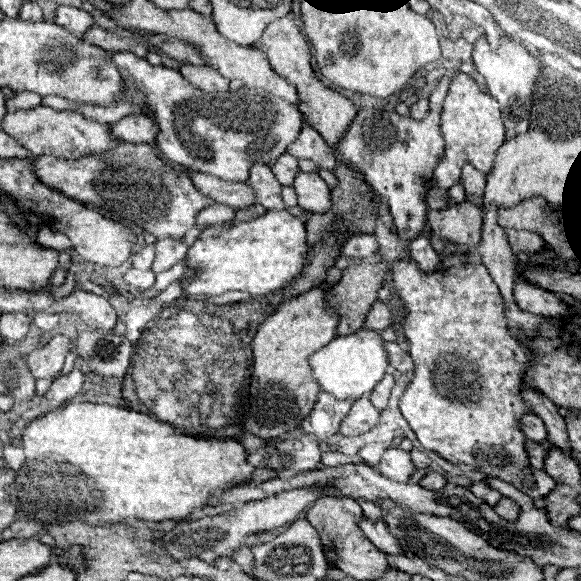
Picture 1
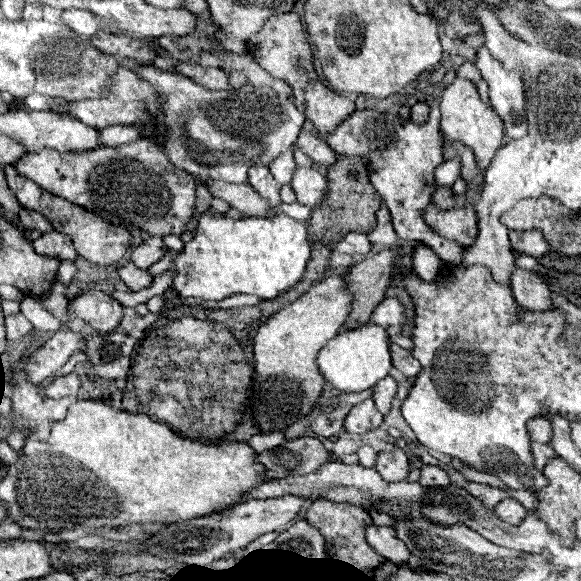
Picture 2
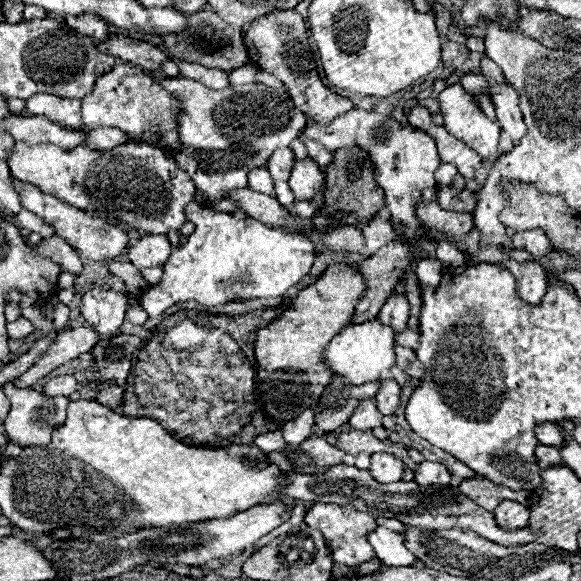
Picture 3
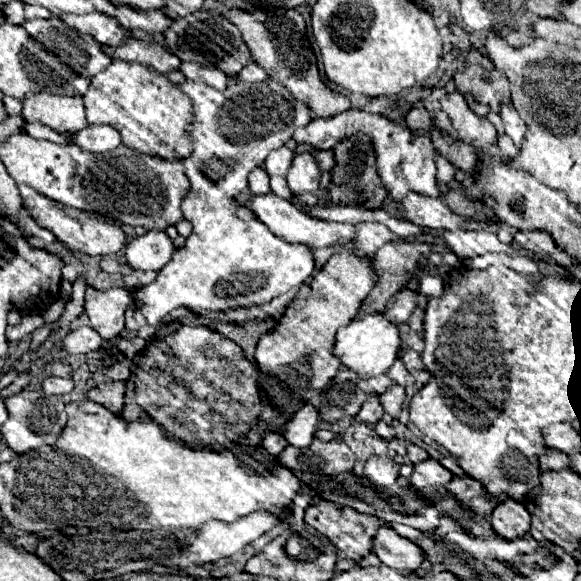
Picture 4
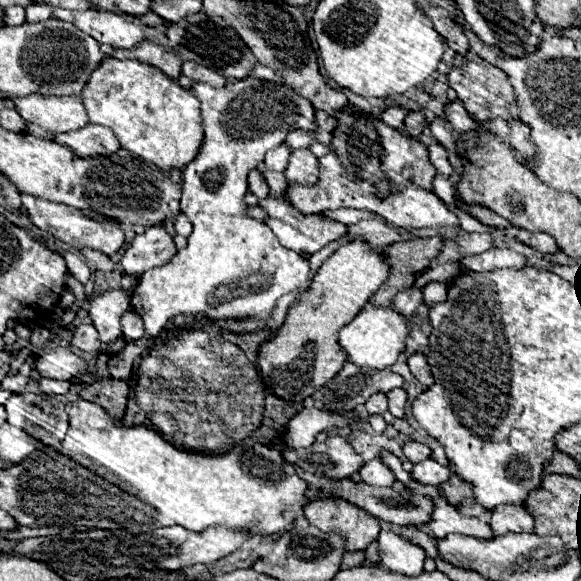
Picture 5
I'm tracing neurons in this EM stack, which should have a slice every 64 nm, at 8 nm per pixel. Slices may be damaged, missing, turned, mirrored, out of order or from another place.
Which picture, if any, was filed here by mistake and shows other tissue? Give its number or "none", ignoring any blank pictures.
none

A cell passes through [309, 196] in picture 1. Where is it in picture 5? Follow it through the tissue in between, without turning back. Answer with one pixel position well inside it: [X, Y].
[303, 166]

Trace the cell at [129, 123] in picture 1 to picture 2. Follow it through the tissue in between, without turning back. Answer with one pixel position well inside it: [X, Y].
[115, 136]

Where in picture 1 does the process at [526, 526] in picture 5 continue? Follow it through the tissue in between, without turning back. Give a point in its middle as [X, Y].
[508, 510]

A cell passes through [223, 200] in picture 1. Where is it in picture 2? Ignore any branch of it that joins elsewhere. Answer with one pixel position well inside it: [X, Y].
[243, 198]

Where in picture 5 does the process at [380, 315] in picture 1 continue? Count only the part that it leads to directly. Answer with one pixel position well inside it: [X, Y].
[407, 303]

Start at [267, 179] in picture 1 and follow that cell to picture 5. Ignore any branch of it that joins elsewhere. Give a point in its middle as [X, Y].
[258, 186]

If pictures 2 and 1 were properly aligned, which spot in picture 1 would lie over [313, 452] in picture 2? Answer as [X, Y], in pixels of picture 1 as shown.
[313, 452]

